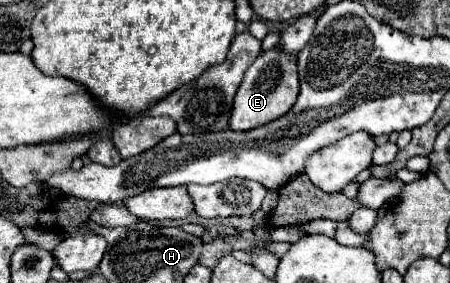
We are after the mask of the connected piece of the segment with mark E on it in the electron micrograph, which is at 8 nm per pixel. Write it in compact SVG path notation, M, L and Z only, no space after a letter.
M279 48L263 52L245 72L241 86L237 88L233 110L229 118L229 128L233 130L251 130L261 124L269 124L291 110L299 94L299 76L297 64L291 56L283 54Z

